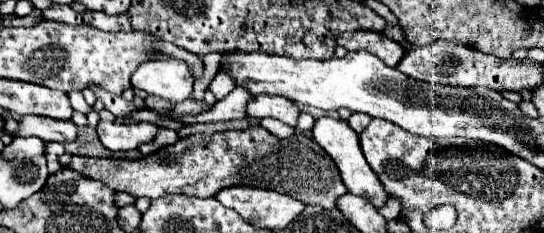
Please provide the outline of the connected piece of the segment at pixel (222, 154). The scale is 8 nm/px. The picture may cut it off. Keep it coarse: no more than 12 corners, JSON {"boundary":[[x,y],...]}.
{"boundary":[[263,127],[181,137],[69,167],[133,197],[247,185],[333,209],[347,191],[315,139]]}

